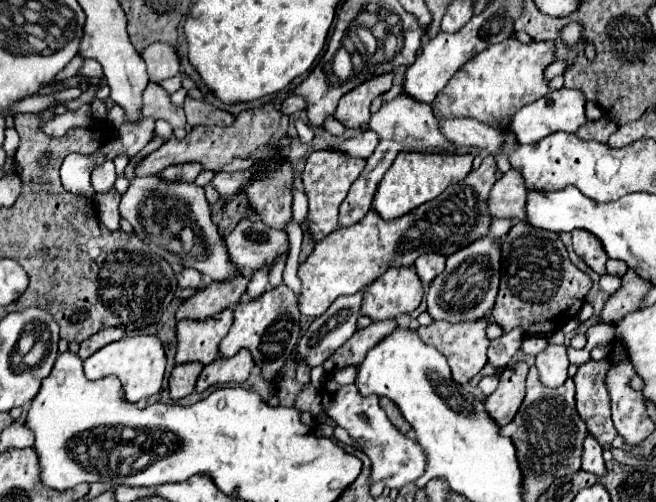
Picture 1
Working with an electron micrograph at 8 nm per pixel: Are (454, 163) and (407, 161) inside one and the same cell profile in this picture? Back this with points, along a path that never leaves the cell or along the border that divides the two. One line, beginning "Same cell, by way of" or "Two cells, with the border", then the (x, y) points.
Same cell, by way of (443, 171), (412, 156)

